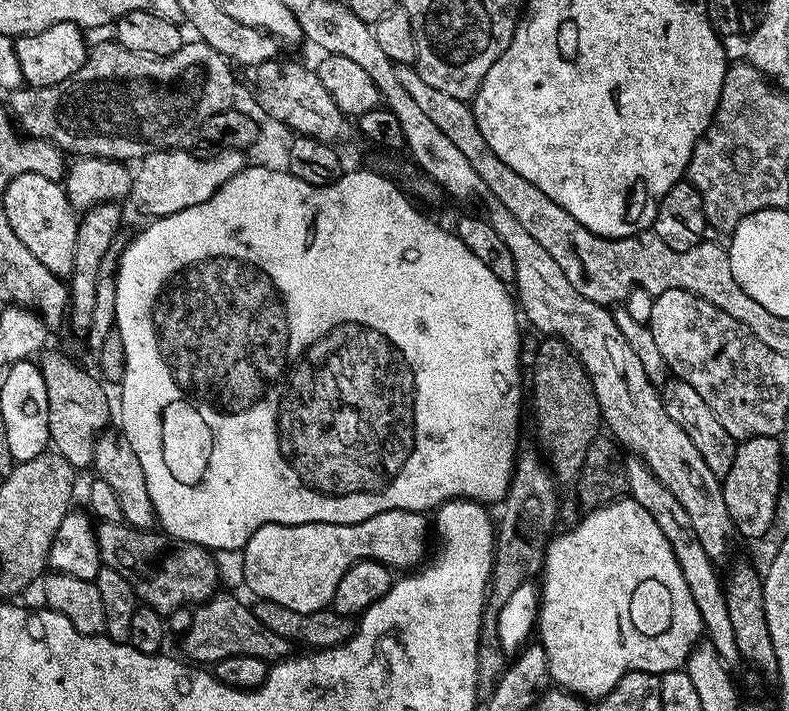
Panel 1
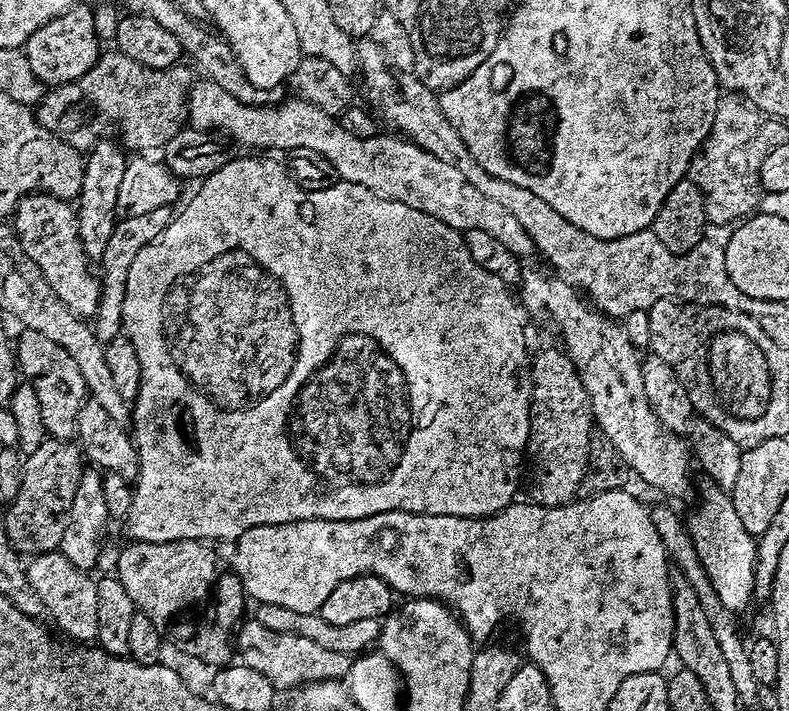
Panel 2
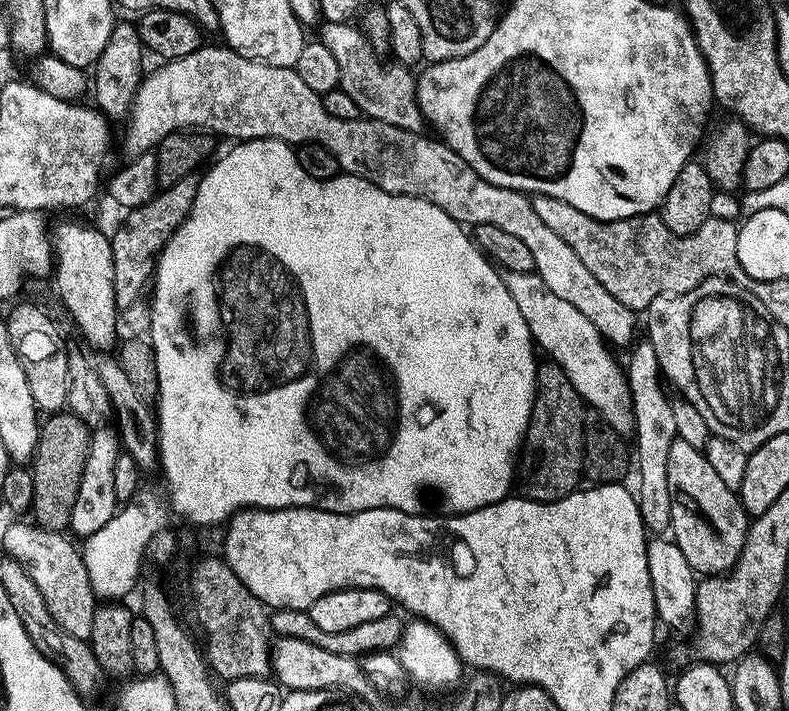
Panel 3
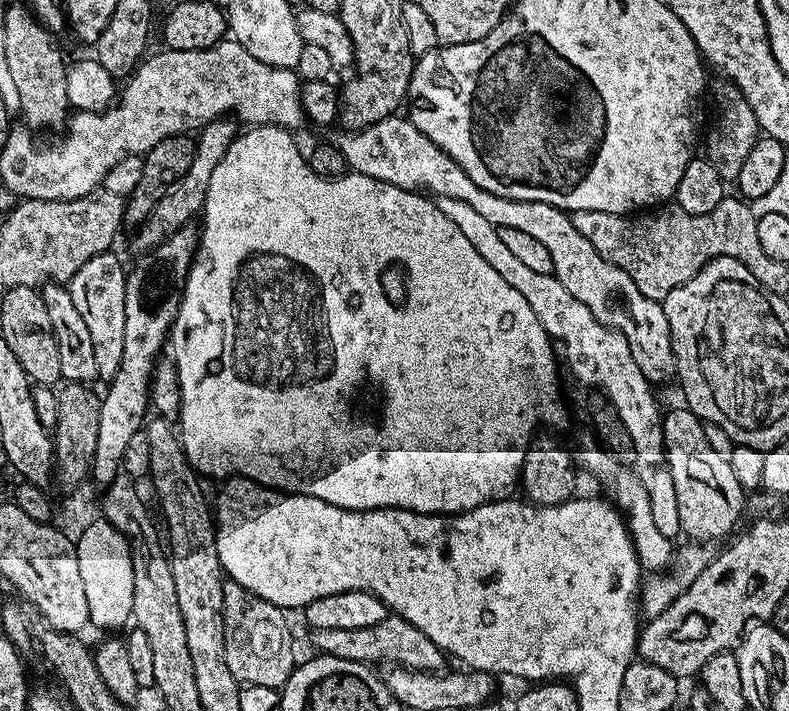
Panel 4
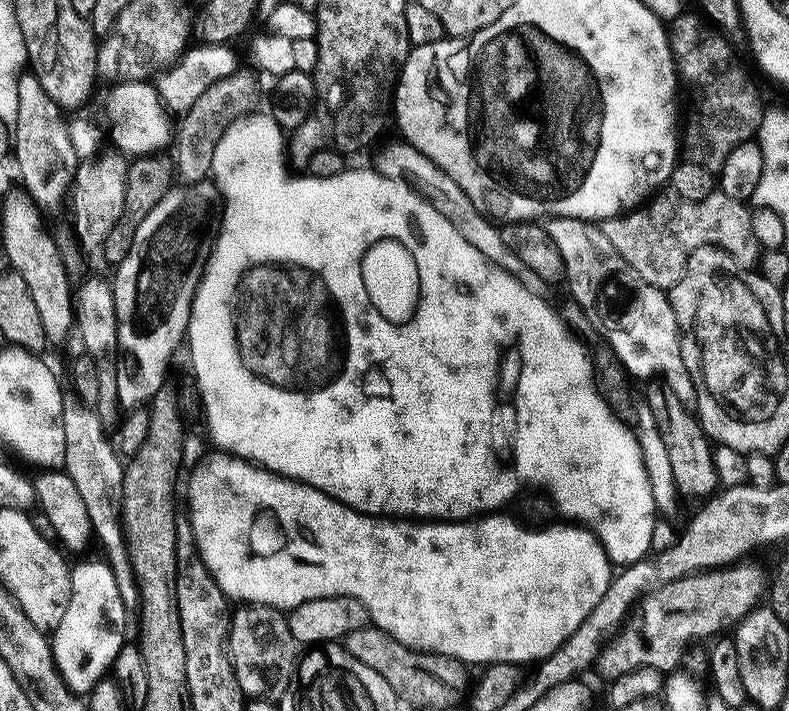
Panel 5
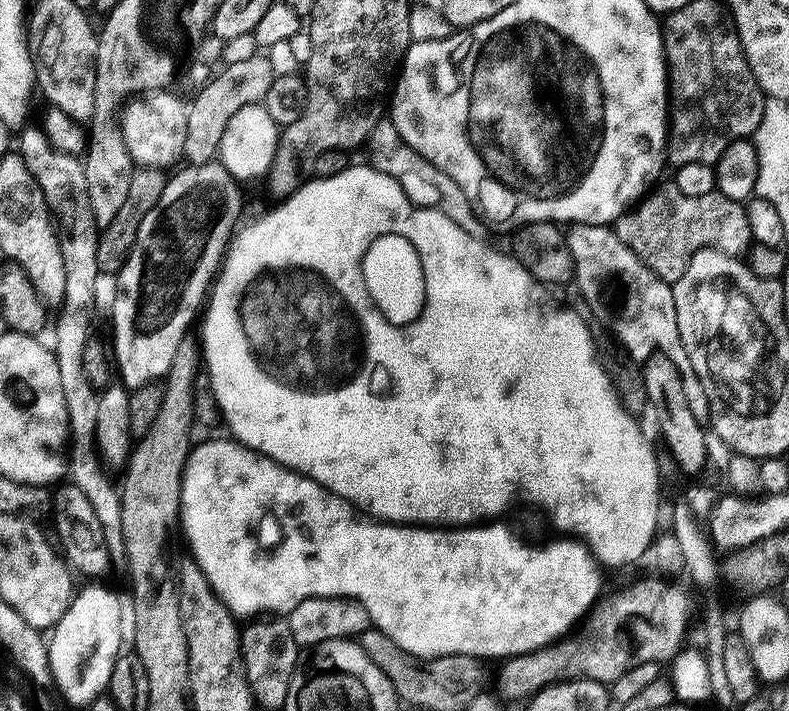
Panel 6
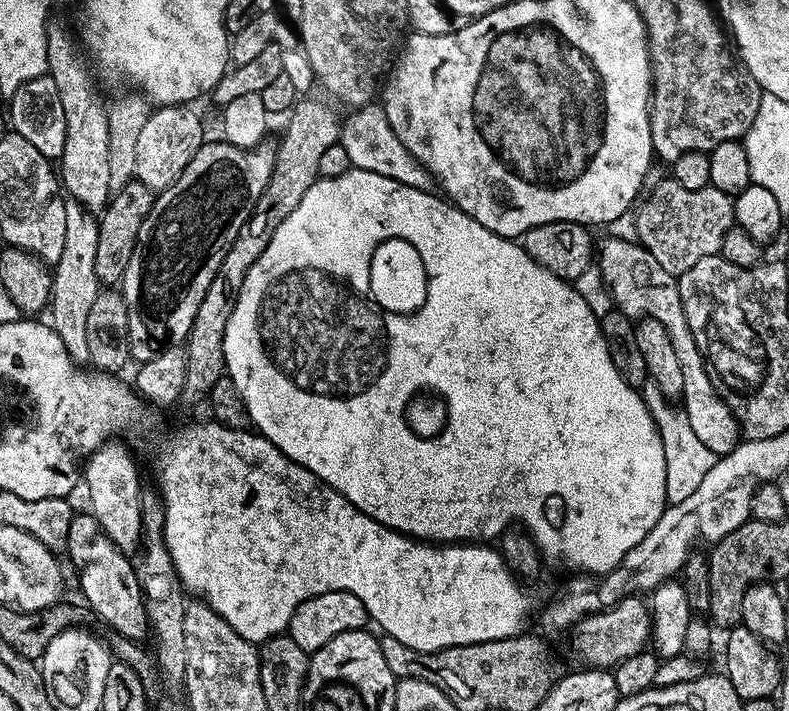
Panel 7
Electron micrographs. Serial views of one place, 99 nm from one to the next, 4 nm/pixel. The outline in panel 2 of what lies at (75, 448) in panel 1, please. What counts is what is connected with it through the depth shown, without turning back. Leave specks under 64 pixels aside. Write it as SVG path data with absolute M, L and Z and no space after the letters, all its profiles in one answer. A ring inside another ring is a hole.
M24 328L21 333L18 364L23 375L37 392L43 425L52 434L71 433L76 423L76 416L89 395L79 364L71 351L62 344L54 342L54 338L46 338L46 334L34 328Z

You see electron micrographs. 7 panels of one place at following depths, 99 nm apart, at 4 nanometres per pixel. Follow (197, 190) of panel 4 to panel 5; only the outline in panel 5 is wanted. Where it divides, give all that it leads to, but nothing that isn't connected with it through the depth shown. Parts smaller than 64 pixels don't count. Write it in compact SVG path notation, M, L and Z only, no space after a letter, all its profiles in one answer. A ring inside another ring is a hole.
M237 70L233 75L219 80L208 88L206 94L198 98L198 102L183 115L178 131L174 136L175 169L179 179L185 180L185 185L195 186L209 179L213 171L214 150L229 126L238 118L249 115L256 104L256 80L244 70Z

